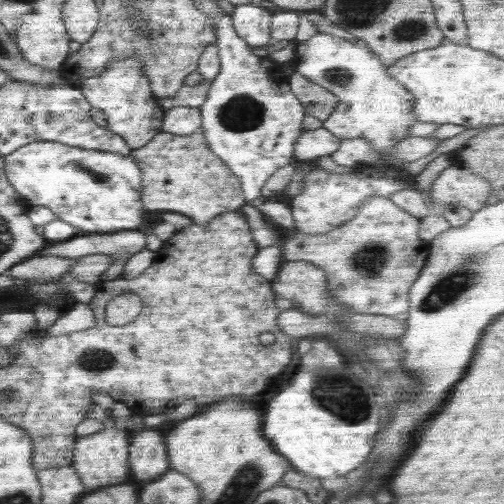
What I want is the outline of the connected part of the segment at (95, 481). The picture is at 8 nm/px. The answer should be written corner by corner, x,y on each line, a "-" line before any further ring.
111,425
96,434
76,437
71,467
77,472
85,492
94,492
98,488
122,484
130,480
129,435
126,428
121,425

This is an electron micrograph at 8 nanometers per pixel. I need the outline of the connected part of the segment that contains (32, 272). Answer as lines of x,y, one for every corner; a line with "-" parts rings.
32,256
8,270
7,275
16,280
48,281
68,274
73,264
75,264
75,259
66,257

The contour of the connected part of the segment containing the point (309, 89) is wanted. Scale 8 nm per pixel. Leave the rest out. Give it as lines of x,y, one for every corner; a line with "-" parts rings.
295,71
292,76
289,76
289,87
300,100
305,114
312,115
322,122
336,110
340,102
338,96
326,90
322,85
300,76

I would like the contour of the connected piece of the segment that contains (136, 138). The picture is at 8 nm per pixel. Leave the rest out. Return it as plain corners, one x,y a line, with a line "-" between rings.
126,56
126,60
112,60
108,70
100,72
94,78
88,78
80,85
86,100
91,107
104,112
107,129
122,136
131,150
148,144
156,134
161,133
165,111
158,106
158,97
150,90
150,80
140,70
140,62
136,56

